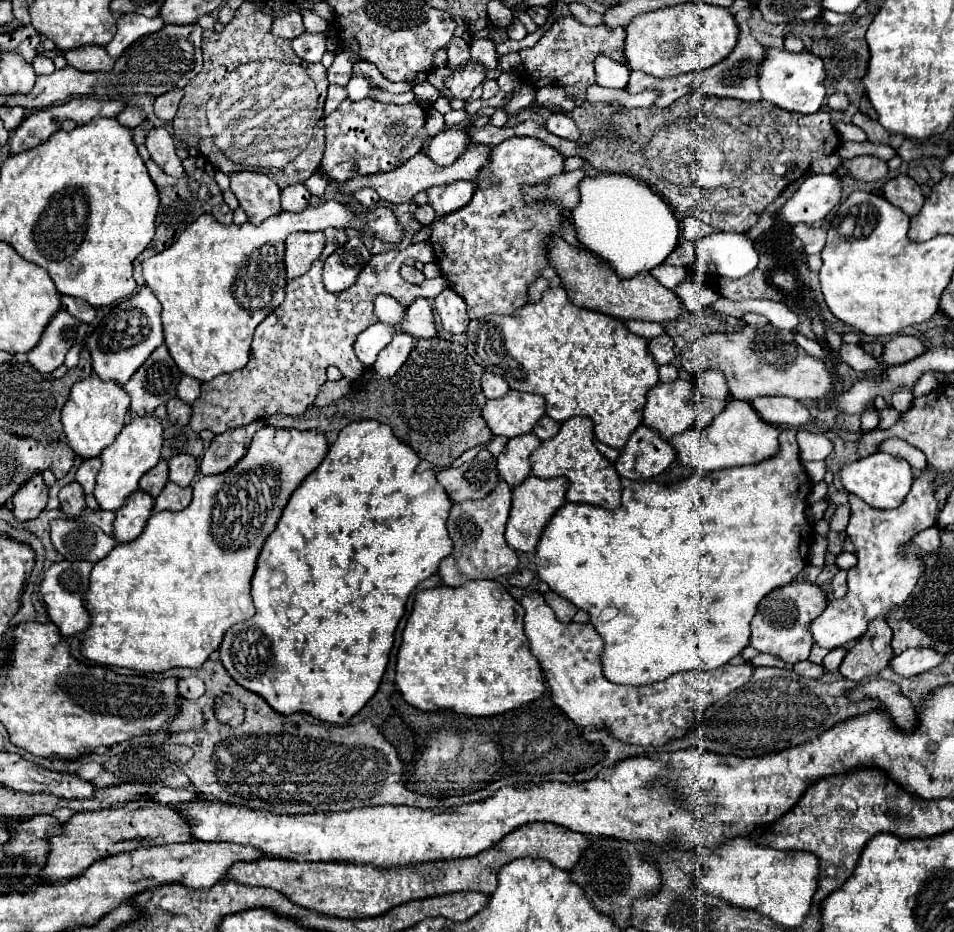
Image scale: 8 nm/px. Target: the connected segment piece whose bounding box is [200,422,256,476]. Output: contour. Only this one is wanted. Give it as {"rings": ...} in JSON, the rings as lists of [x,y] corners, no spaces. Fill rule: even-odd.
{"rings":[[[248,424],[248,426],[240,426],[234,430],[226,430],[220,436],[214,436],[214,440],[210,442],[210,448],[204,452],[202,464],[200,464],[200,472],[202,474],[222,474],[224,470],[230,470],[232,466],[236,466],[236,462],[240,462],[240,458],[244,458],[246,448],[250,446],[250,440],[254,436],[256,424]]]}

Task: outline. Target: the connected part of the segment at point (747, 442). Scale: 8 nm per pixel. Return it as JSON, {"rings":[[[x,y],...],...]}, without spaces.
{"rings":[[[730,400],[726,408],[712,420],[706,430],[686,430],[680,436],[674,436],[670,444],[676,448],[678,460],[684,466],[692,466],[700,473],[710,473],[732,466],[744,464],[758,464],[770,454],[778,454],[780,430],[768,422],[764,422],[756,410],[752,410],[750,402],[744,400]]]}

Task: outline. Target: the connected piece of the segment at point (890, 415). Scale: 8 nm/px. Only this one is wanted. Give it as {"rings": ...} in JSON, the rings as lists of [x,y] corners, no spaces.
{"rings":[[[892,406],[880,410],[880,428],[890,428],[892,424],[896,424],[900,418],[900,412],[894,410]]]}

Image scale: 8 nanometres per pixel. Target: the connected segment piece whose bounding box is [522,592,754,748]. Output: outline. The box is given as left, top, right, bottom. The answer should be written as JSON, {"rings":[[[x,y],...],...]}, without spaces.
{"rings":[[[528,592],[522,598],[526,610],[524,628],[530,640],[530,650],[536,656],[552,702],[560,706],[576,726],[594,726],[608,730],[608,734],[624,744],[636,746],[664,746],[674,738],[686,736],[696,718],[690,712],[702,714],[716,700],[728,696],[732,690],[744,686],[752,678],[752,666],[720,666],[720,670],[674,674],[650,686],[618,686],[604,678],[600,654],[604,642],[592,624],[562,624],[556,620],[540,592]]]}

